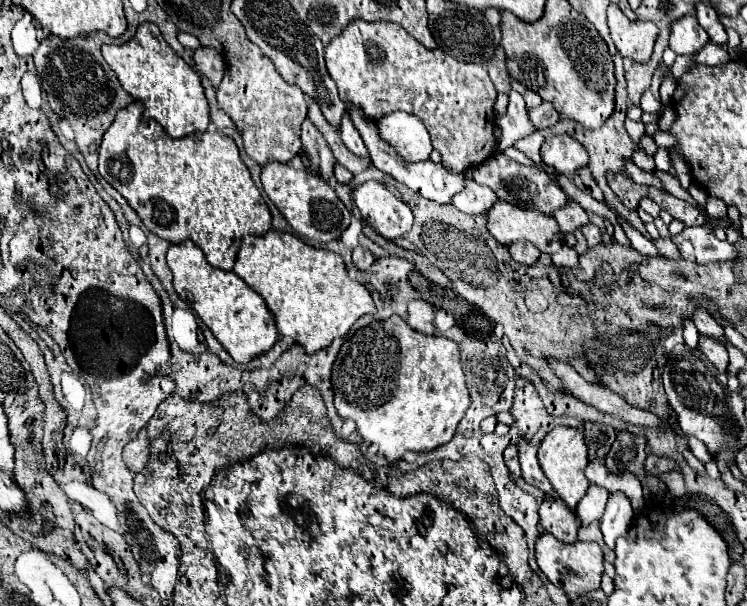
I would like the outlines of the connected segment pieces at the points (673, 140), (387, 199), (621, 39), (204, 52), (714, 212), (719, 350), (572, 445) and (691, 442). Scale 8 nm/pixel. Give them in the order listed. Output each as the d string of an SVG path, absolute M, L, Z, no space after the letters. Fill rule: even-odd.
M656 132L654 134L654 142L658 144L658 148L672 148L672 146L678 146L678 138L674 136L674 134L670 134L670 132Z
M364 182L354 188L354 202L362 218L384 238L396 240L410 232L414 214L380 182Z
M616 4L608 6L608 26L612 32L612 40L618 48L618 52L624 58L632 58L636 62L648 62L658 28L652 22L642 22L642 20L628 20L622 10Z
M202 46L194 52L194 62L196 62L196 70L204 74L212 82L214 88L222 82L226 66L224 66L224 56L220 52Z
M708 196L708 200L706 200L706 212L708 212L708 216L710 218L722 218L722 216L726 216L726 204L724 204L724 200L720 200L720 198L716 198L716 196Z
M700 336L700 350L714 364L716 370L726 372L726 368L728 368L728 352L726 352L726 348L722 344L714 342L712 338Z
M556 426L554 430L550 430L538 448L538 460L558 496L568 504L568 508L576 508L576 504L588 490L588 478L584 476L584 468L588 464L588 448L580 428Z
M694 436L688 437L688 448L702 462L708 463L712 461L710 453L702 441Z

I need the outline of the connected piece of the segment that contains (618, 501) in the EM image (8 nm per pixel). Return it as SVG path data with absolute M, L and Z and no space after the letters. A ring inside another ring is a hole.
M612 492L608 496L608 504L600 520L600 528L608 548L614 548L614 540L628 532L632 518L634 518L634 510L630 506L628 496L624 496L622 492Z

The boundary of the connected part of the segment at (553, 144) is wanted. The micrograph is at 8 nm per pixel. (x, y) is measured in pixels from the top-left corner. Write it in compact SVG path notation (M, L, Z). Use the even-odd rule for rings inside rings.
M568 134L546 138L540 152L542 152L542 160L546 164L556 168L556 172L566 174L568 178L574 176L576 170L580 170L588 164L586 148Z

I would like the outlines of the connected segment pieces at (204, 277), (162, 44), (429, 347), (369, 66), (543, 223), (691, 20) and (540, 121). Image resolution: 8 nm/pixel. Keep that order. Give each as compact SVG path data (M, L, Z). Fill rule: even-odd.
M184 240L168 248L168 266L174 274L174 288L182 300L200 316L200 320L214 332L218 342L236 362L250 362L252 358L268 352L278 340L278 328L272 312L264 304L262 296L252 290L234 272L212 268L202 250L192 242Z
M146 22L138 26L136 36L122 46L102 46L102 56L116 72L122 88L144 104L144 114L156 120L168 136L184 138L192 132L208 130L210 108L200 84L200 74L168 46L156 24Z
M400 316L384 322L372 322L348 338L332 368L334 406L342 418L350 418L358 426L358 434L376 444L388 460L400 460L404 452L430 452L452 440L458 422L470 408L470 392L460 364L458 344L444 336L426 336L408 326Z
M350 22L340 36L336 36L326 46L326 68L330 78L338 86L338 94L346 104L362 108L362 112L378 122L382 116L392 114L396 110L408 112L420 118L430 136L432 146L442 154L442 162L452 172L462 172L472 168L494 154L496 138L494 138L494 102L496 88L488 76L488 70L482 64L460 62L440 48L428 50L416 38L412 38L404 28L392 22Z
M498 200L492 206L492 210L488 212L488 230L500 244L510 244L510 242L516 242L516 240L530 240L534 246L540 248L540 252L548 252L556 266L570 266L570 268L578 266L576 250L566 246L566 244L560 244L560 238L564 238L564 234L560 232L554 216L550 216L550 214L522 210L518 206L512 206L508 202Z
M688 14L672 24L670 48L676 54L698 54L708 44L708 34L698 24L694 14Z
M543 102L540 106L534 109L528 109L528 115L534 126L538 130L546 130L550 126L554 126L558 122L558 112L549 102Z

